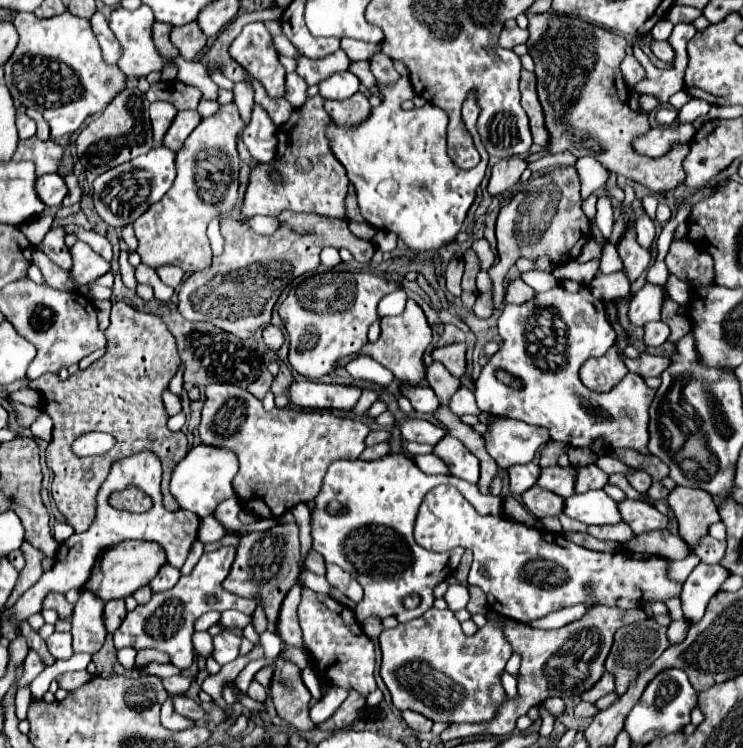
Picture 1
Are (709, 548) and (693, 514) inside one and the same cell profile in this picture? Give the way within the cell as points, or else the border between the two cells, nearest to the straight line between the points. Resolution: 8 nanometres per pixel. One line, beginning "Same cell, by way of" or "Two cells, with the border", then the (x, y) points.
Two cells, with the border (693, 551), (696, 549), (699, 539), (708, 533)

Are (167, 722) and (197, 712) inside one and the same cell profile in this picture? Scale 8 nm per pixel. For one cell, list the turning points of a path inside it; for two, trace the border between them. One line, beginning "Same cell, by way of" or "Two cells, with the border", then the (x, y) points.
Two cells, with the border (171, 697), (173, 709), (178, 714), (181, 714), (182, 716), (185, 716), (186, 718), (193, 720), (195, 723)

